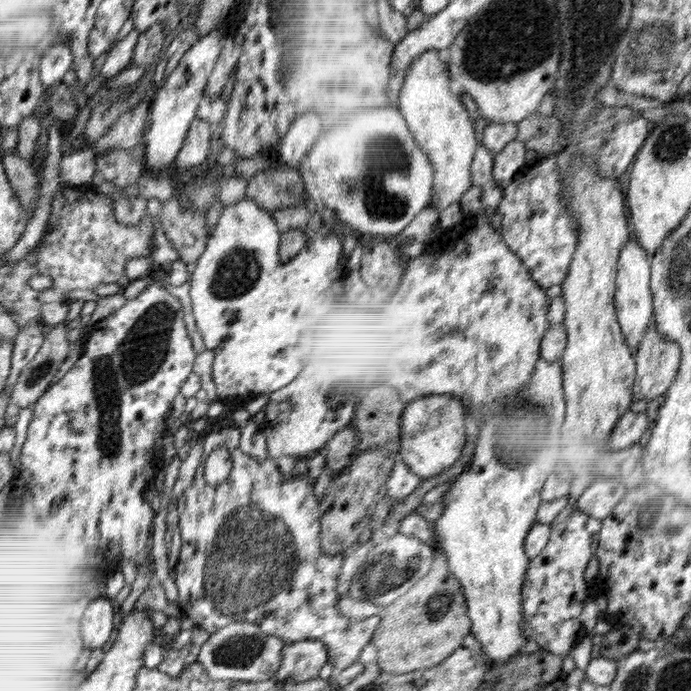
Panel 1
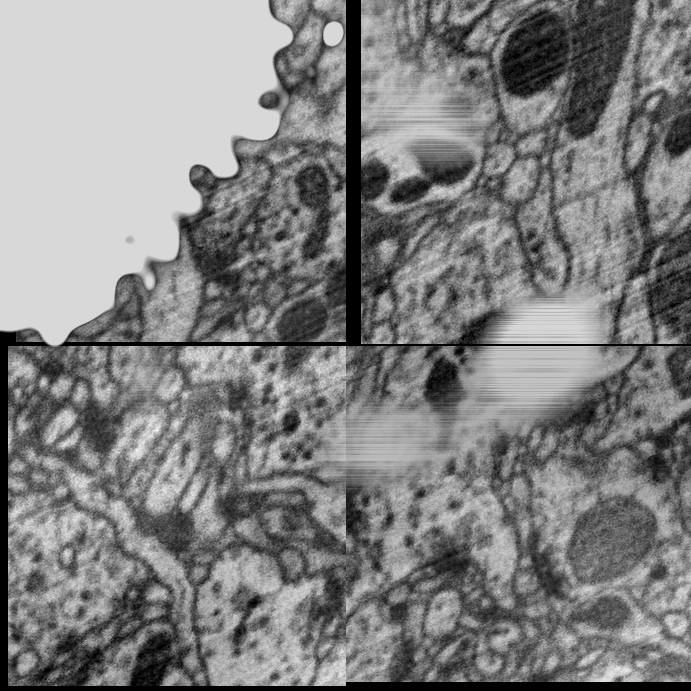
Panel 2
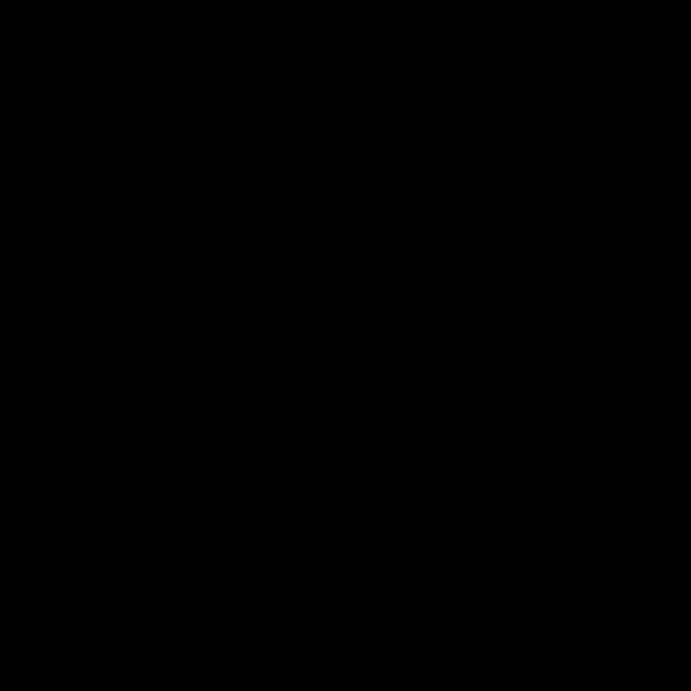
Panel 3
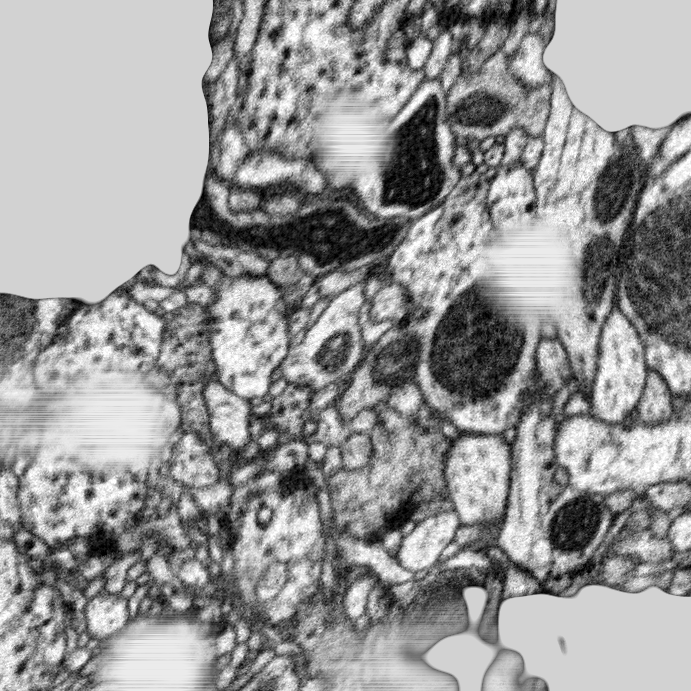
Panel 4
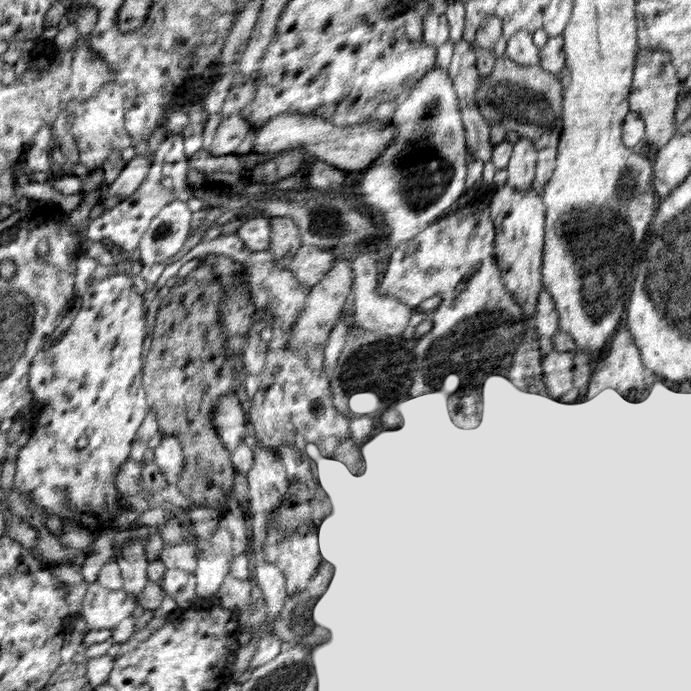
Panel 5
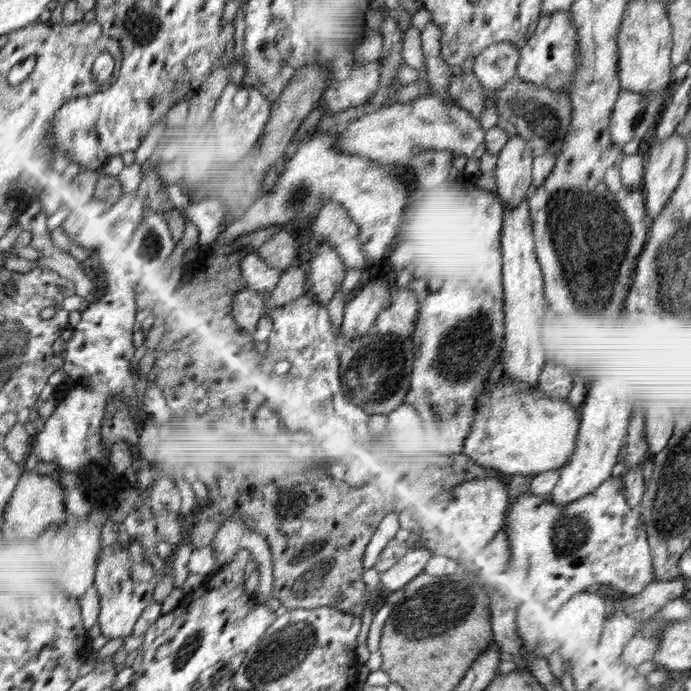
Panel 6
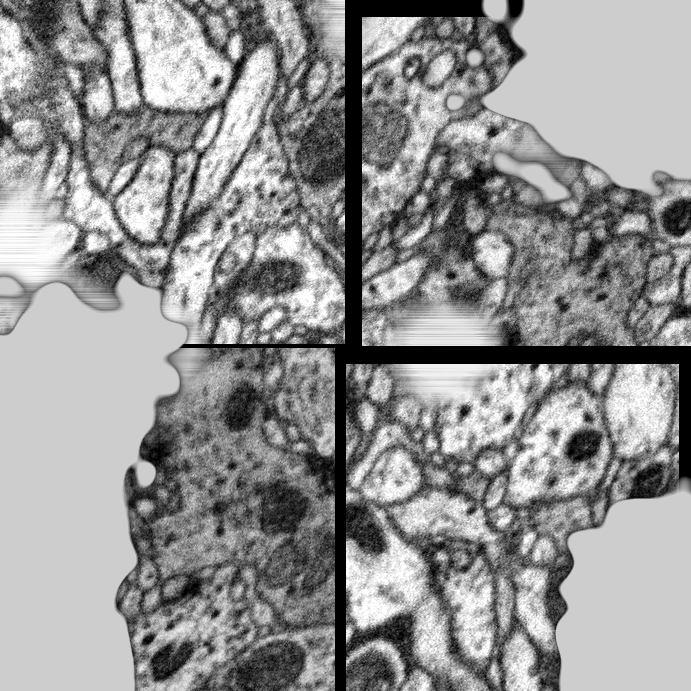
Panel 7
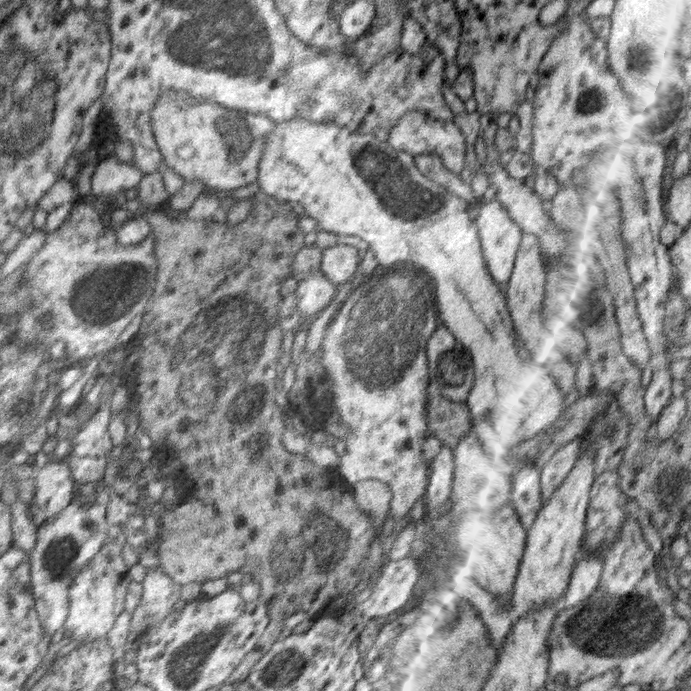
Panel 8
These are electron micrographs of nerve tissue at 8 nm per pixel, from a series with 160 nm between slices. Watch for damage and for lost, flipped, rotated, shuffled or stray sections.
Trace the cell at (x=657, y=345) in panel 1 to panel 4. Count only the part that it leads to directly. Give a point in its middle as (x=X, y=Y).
(x=657, y=404)

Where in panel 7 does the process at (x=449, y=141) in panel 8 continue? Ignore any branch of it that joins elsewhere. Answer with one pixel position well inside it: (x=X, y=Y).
(x=396, y=477)

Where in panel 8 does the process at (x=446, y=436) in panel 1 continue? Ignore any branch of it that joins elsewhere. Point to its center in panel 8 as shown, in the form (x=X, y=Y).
(x=489, y=551)

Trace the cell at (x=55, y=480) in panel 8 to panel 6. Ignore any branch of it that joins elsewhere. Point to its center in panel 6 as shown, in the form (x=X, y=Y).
(x=37, y=503)

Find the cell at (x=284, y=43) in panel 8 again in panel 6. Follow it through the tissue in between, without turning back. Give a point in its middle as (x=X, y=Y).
(x=167, y=12)

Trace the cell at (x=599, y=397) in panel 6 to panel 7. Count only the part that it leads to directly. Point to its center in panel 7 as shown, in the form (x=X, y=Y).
(x=258, y=74)

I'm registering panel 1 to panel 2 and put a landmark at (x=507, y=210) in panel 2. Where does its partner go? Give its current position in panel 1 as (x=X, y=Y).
(x=494, y=218)

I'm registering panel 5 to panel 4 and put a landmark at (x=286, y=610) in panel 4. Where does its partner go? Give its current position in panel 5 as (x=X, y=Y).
(x=289, y=615)

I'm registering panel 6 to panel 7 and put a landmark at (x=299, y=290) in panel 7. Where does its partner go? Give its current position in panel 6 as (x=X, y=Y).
(x=649, y=635)

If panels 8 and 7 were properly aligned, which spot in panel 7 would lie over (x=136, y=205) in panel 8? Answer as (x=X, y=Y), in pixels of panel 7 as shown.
(x=500, y=214)

